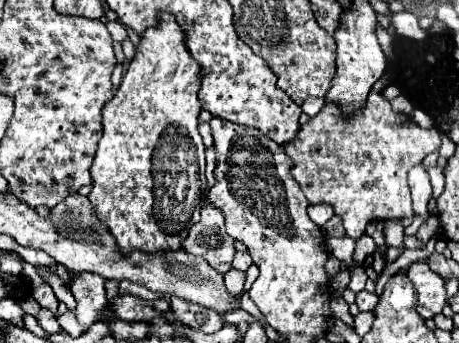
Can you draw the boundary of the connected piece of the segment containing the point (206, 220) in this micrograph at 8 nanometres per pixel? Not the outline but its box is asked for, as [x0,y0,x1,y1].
[182,205,236,275]

